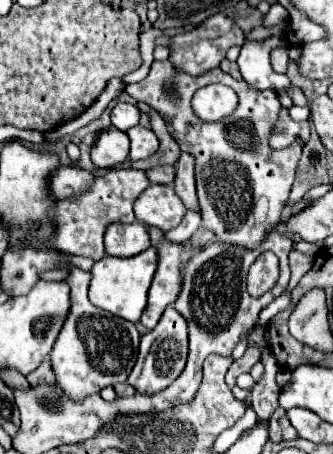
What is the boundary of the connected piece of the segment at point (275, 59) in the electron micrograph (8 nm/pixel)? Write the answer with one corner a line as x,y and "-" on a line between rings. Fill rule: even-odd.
277,47
271,51
271,65
277,73
285,73
287,71
287,63
289,63
289,55
287,55
287,47

